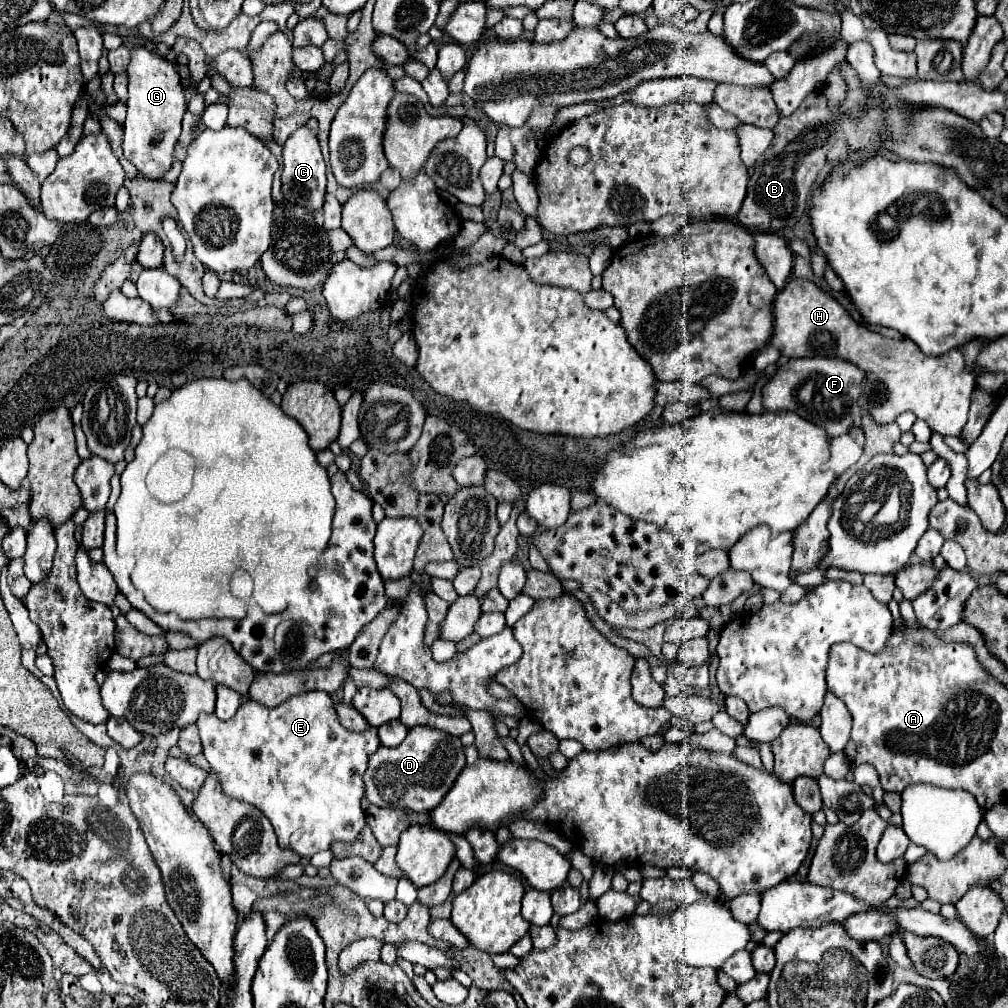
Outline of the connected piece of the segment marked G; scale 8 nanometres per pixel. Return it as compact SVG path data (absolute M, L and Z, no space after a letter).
M134 47L130 51L128 65L128 115L124 121L124 155L148 181L158 181L170 171L174 163L174 147L180 137L180 123L186 113L186 99L182 93L182 81L176 65L148 51L146 47Z

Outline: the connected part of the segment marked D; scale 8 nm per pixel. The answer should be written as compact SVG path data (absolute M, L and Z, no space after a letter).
M412 727L402 745L380 747L370 755L370 765L364 775L366 797L376 807L430 813L450 791L464 767L466 759L460 737L432 727Z

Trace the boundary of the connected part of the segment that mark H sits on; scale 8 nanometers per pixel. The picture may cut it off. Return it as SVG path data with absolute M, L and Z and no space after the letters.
M788 279L782 291L772 301L774 331L770 345L790 359L798 357L838 357L862 367L870 373L874 395L862 395L860 405L878 423L892 423L900 413L912 411L940 435L960 435L966 425L970 397L976 379L964 371L962 353L958 349L946 355L924 355L908 339L886 339L858 325L846 309L830 295L820 291L808 279Z

